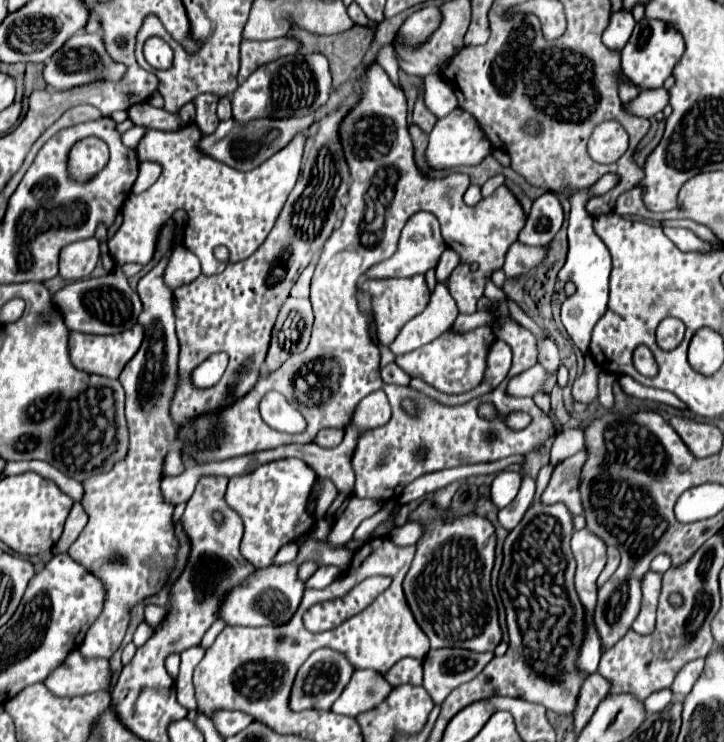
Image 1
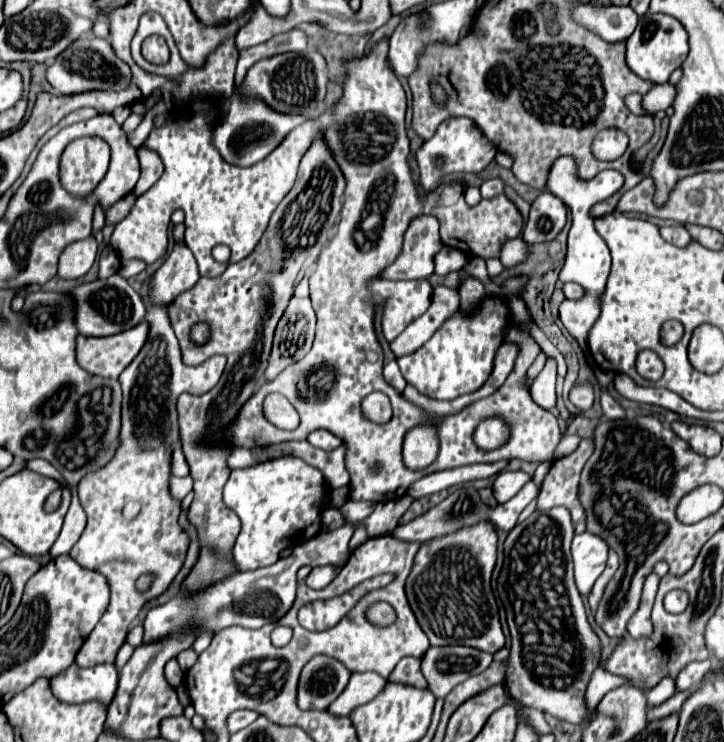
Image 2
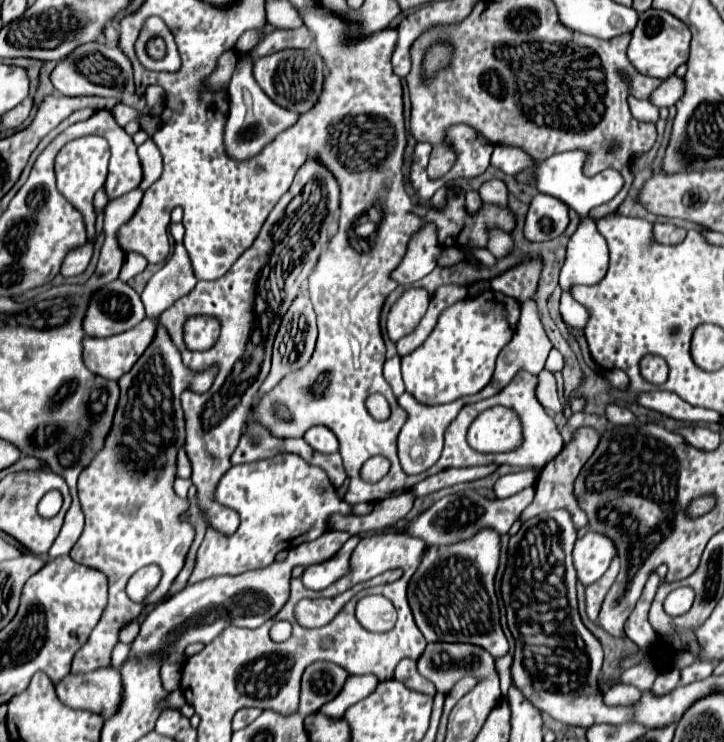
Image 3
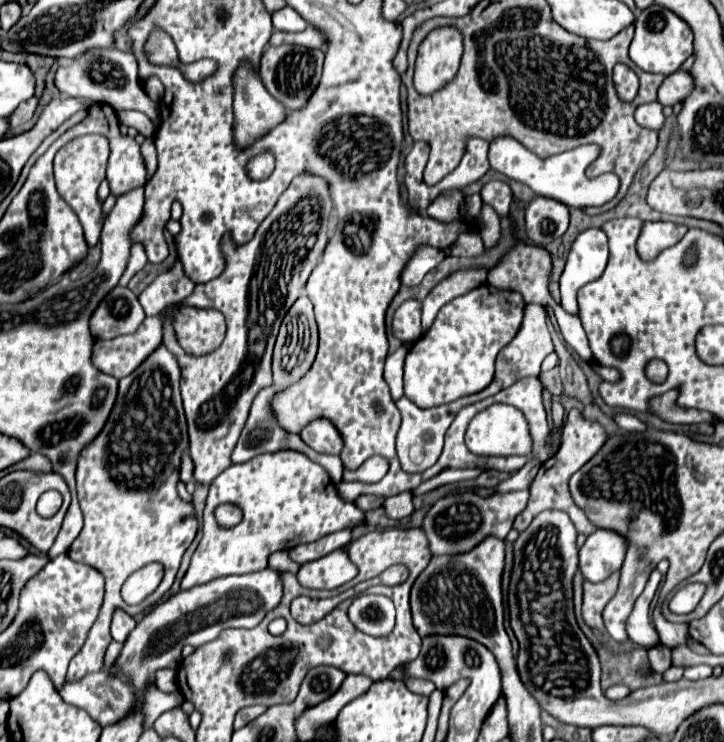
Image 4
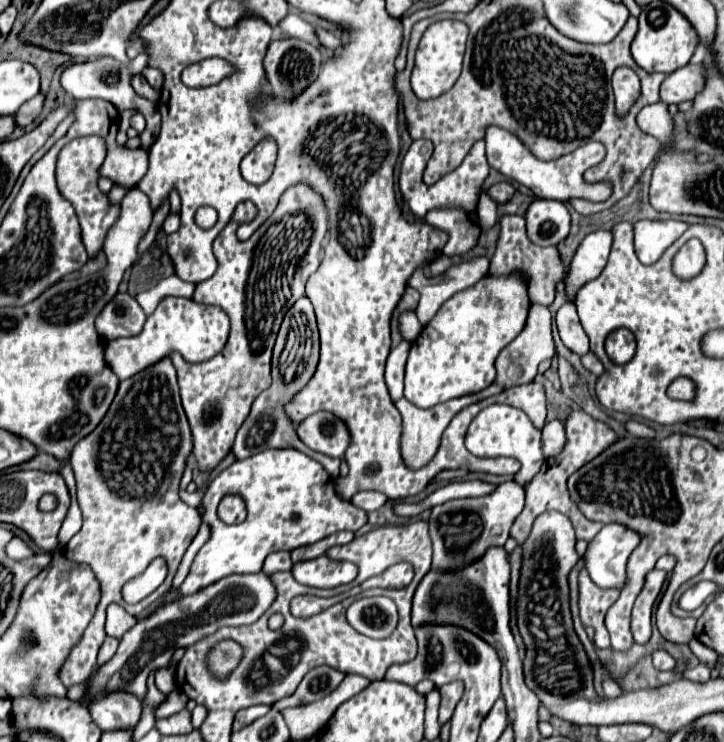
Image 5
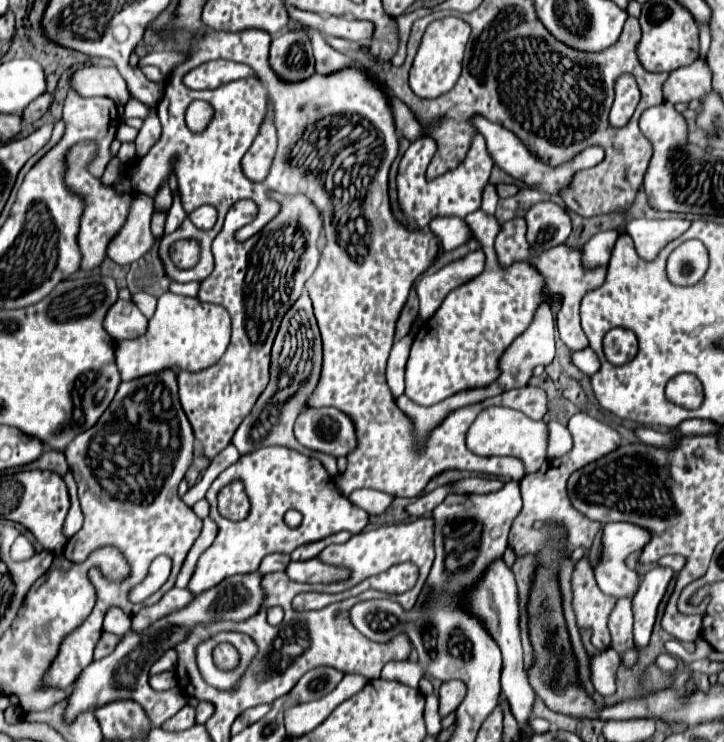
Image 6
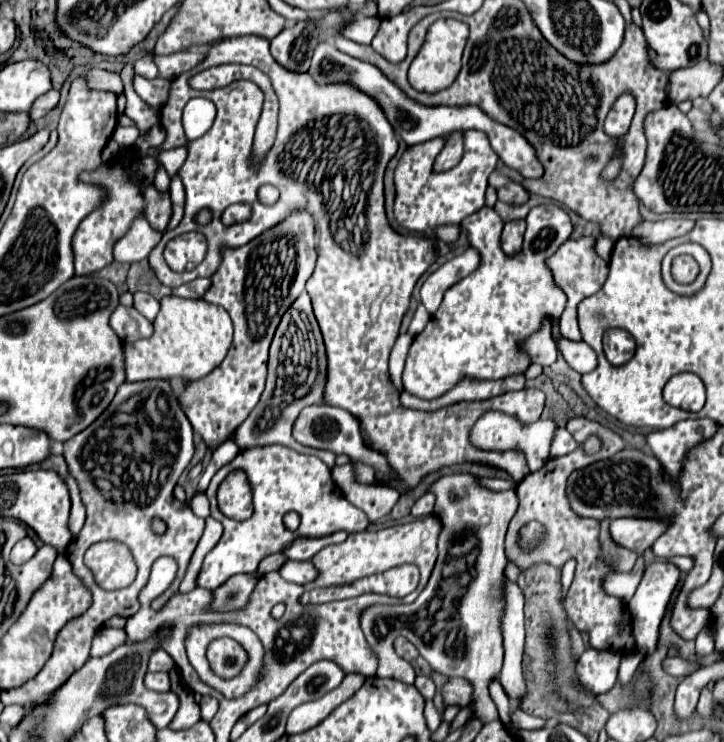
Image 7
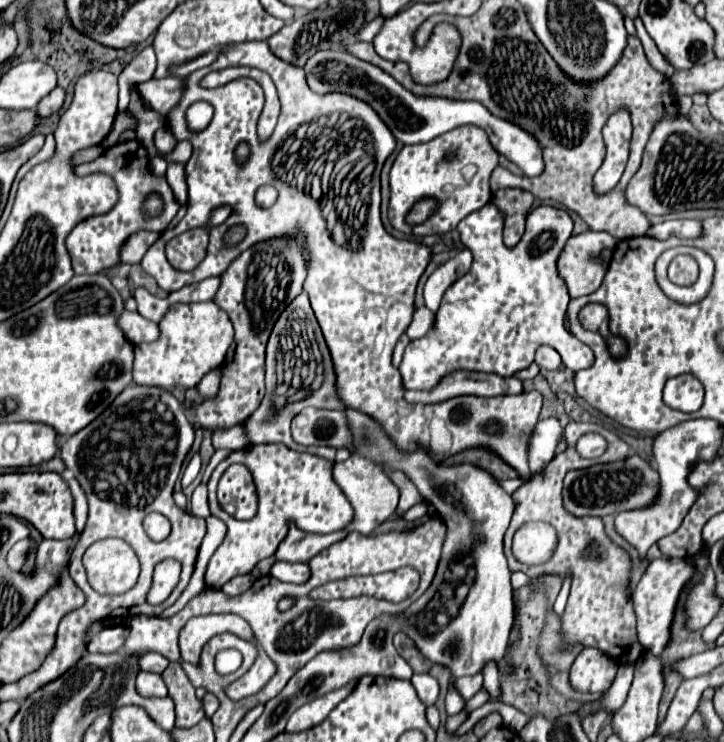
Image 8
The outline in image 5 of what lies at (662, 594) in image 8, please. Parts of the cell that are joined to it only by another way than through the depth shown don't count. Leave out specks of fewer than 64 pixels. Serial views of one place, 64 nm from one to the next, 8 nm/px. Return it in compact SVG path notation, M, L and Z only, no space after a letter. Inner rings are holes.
M654 568L646 576L646 584L634 602L630 630L632 630L634 642L638 642L638 644L646 644L652 636L652 608L662 590L664 580L666 580L666 572Z

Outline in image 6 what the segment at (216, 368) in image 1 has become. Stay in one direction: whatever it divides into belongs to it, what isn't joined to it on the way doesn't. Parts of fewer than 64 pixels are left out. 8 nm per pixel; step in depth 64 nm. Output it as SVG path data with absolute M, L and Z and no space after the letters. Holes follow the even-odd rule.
M172 368L122 382L100 420L68 444L64 454L78 484L84 526L66 542L64 556L70 562L84 562L94 550L114 546L130 564L130 574L124 580L112 582L102 578L98 568L90 568L90 580L98 596L96 606L88 620L64 640L56 664L46 672L46 684L62 690L74 686L82 670L94 660L94 646L102 634L102 618L110 606L120 606L128 616L134 616L140 608L156 604L174 586L180 566L202 530L202 520L178 496L178 484L190 466L192 452L194 432L180 406L176 372ZM160 554L172 558L168 582L142 604L132 604L126 598L128 590L144 580L150 562Z

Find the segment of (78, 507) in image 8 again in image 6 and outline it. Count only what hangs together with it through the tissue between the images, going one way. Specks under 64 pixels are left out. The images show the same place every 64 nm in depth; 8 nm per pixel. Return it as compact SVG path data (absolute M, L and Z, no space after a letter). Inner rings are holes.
M68 472L68 474L64 476L64 480L66 480L68 492L70 492L70 509L66 516L66 524L64 524L64 536L70 538L70 536L74 536L74 534L82 528L82 510L80 510L77 484L74 482L72 474Z

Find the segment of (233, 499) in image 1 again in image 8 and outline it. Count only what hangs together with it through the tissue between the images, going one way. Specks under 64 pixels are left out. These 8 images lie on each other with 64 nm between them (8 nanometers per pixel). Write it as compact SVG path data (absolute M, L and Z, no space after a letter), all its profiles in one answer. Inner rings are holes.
M260 444L260 446L250 446L244 450L232 452L212 472L210 482L208 482L208 498L210 498L212 516L220 518L228 528L224 542L212 554L206 574L204 574L206 586L214 588L214 590L220 590L222 584L226 584L230 578L234 578L238 574L252 572L252 568L260 560L272 556L276 552L278 544L288 534L288 520L296 520L296 524L302 532L330 534L330 532L346 528L354 518L352 504L348 502L348 498L344 496L344 492L332 478L332 462L328 462L320 456L290 450L284 444ZM230 464L244 464L246 468L250 468L250 474L254 478L260 508L252 520L240 522L240 520L228 516L216 500L218 480Z

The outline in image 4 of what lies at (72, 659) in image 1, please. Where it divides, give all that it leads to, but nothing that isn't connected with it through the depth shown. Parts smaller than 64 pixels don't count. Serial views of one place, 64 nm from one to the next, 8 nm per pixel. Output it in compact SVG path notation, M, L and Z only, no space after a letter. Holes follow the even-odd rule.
M98 670L98 672L86 674L80 680L64 682L64 686L60 688L60 696L66 704L72 704L76 708L86 710L100 726L106 726L106 724L120 720L122 716L126 716L132 710L132 704L136 704L134 690L128 688L128 684L122 678L118 678L116 674L112 674L108 670Z

